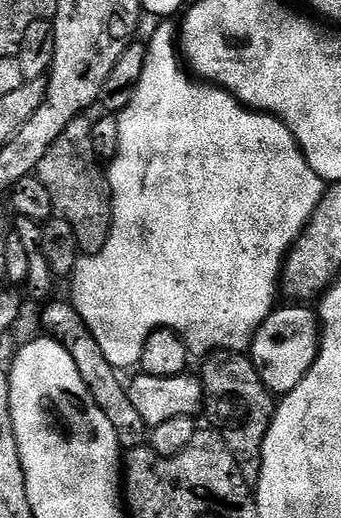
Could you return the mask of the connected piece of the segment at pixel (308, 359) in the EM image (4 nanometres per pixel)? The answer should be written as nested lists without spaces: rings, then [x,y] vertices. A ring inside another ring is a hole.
[[[286,304],[281,308],[275,308],[270,311],[269,316],[260,324],[260,328],[254,334],[254,339],[250,342],[248,356],[253,360],[254,366],[258,370],[260,380],[268,387],[270,393],[275,396],[285,396],[304,380],[304,376],[312,368],[312,364],[318,359],[318,344],[320,341],[320,323],[317,313],[310,310],[306,304]]]

